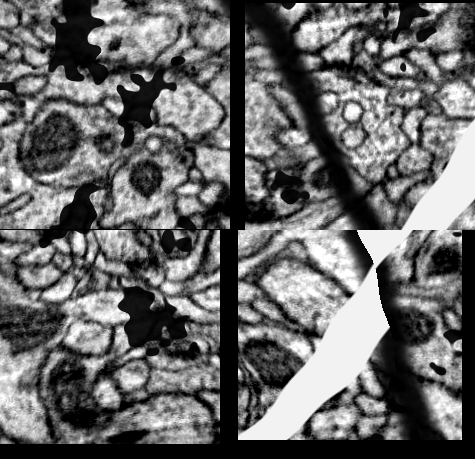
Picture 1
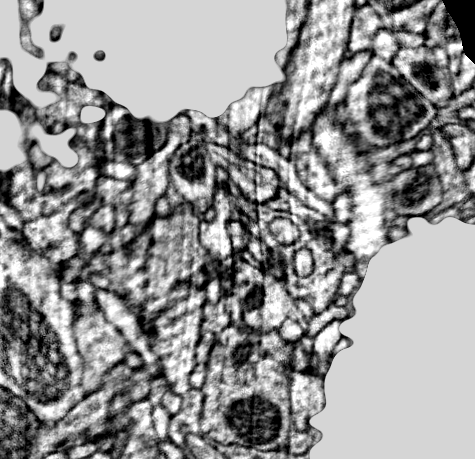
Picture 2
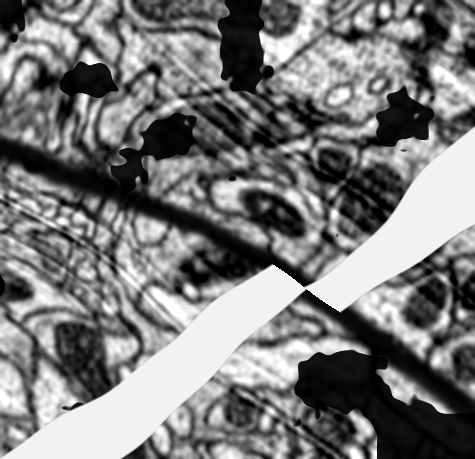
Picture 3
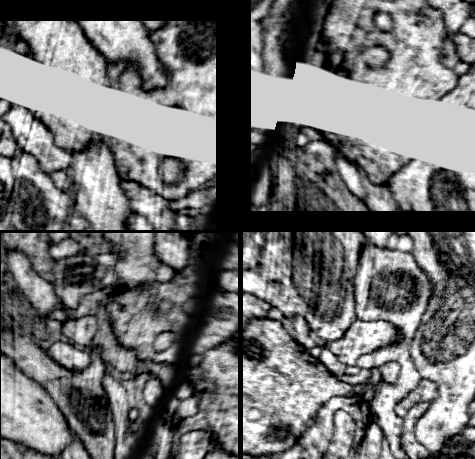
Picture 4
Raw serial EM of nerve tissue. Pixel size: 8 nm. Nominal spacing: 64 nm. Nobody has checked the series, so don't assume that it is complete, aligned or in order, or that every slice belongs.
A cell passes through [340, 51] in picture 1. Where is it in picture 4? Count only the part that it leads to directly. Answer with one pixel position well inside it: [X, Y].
[455, 239]

